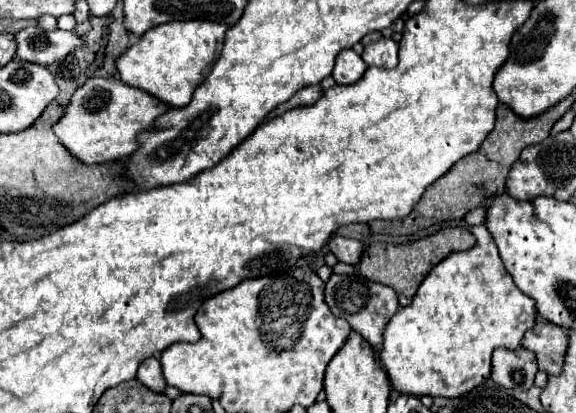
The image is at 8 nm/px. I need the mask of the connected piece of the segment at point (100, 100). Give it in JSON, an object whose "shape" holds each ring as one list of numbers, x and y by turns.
{"shape":[[88,78,72,94,64,116,52,130,74,158,92,166,130,156,138,148,136,136,142,130,150,130,154,118,164,112,168,112,168,106,140,88,126,86,116,78]]}

